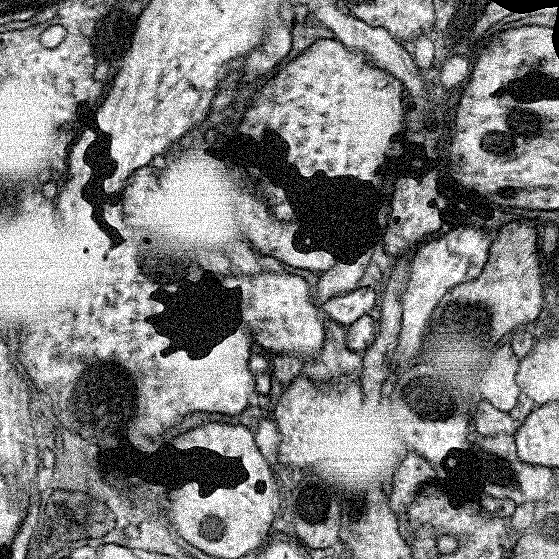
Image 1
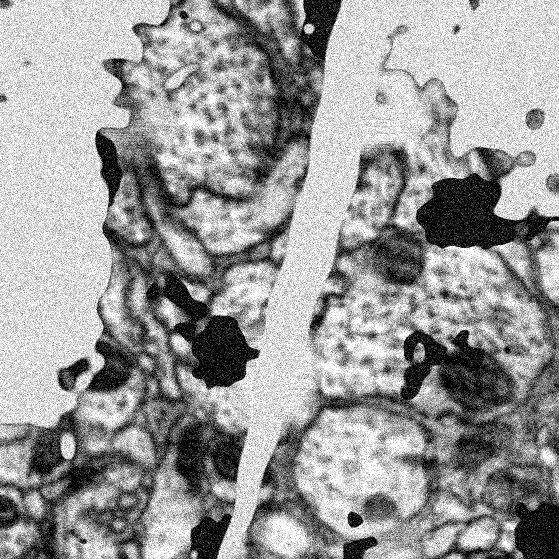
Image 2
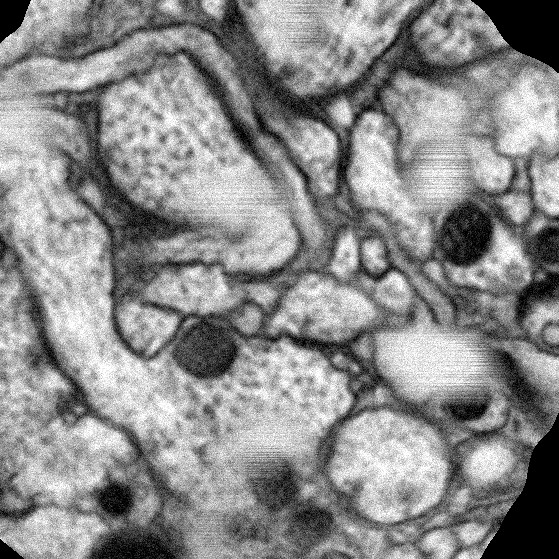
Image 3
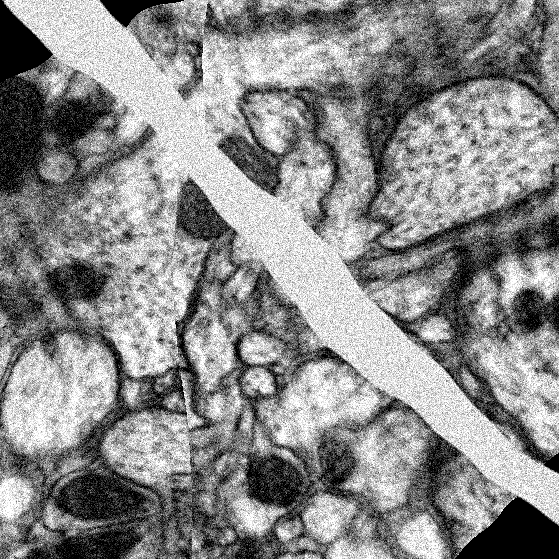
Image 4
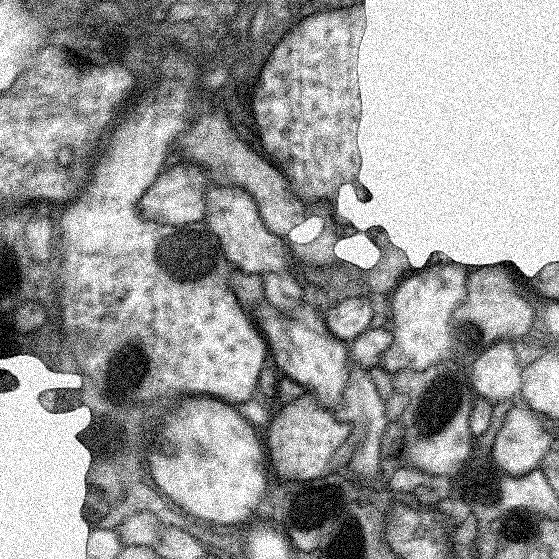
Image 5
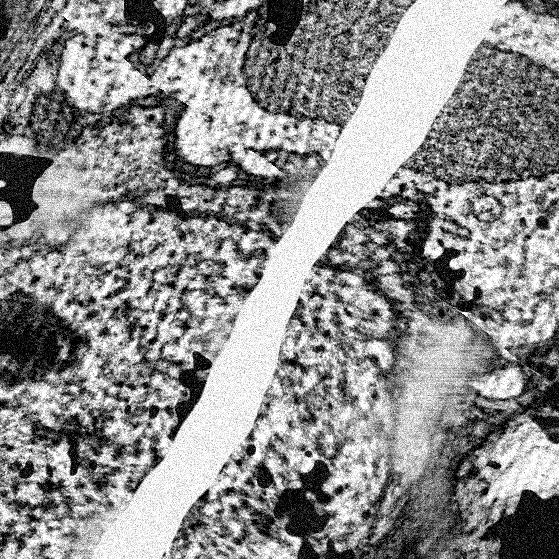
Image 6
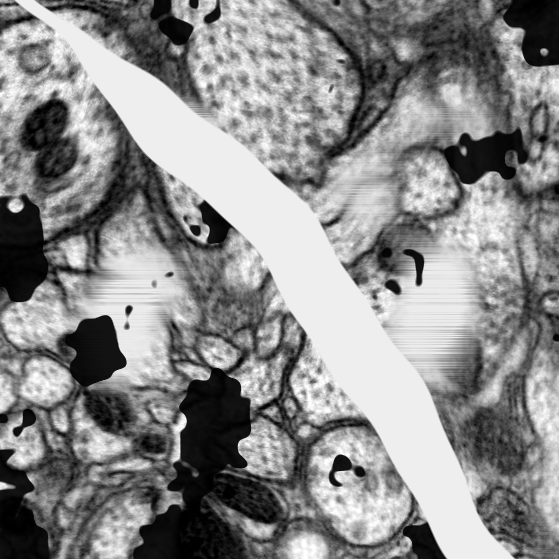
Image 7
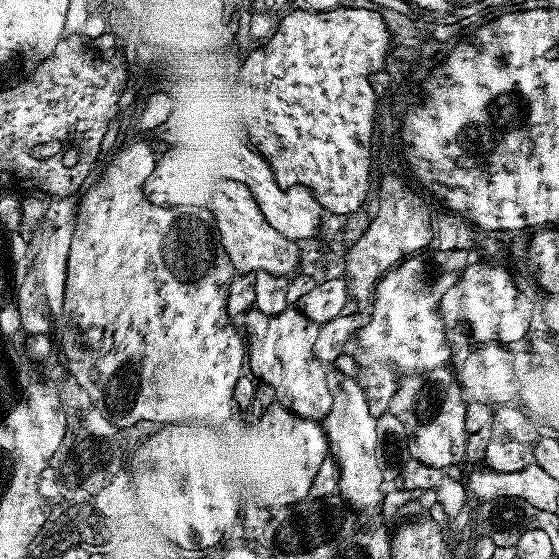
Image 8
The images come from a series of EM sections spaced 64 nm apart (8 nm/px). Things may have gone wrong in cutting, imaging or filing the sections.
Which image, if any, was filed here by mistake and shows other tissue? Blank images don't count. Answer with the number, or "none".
6

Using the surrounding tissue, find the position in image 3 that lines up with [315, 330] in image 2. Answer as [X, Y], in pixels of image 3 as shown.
[315, 349]

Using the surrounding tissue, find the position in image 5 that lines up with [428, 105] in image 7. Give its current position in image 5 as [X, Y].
[190, 129]

